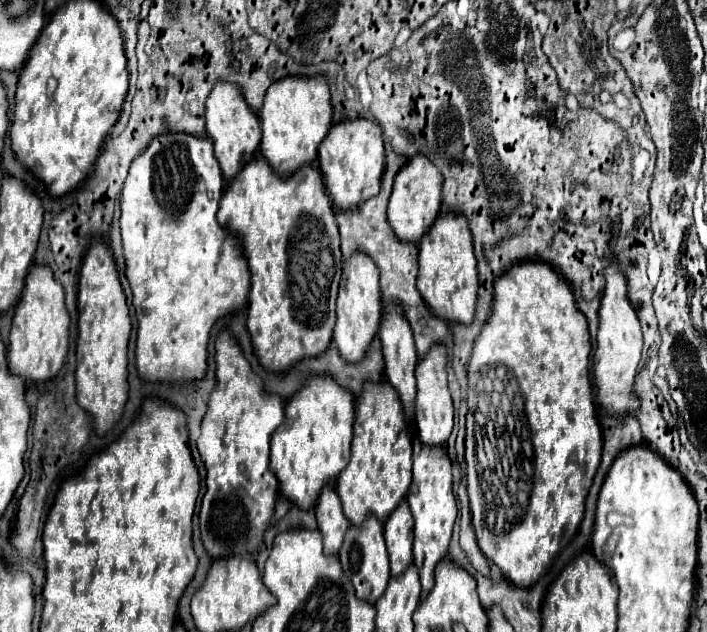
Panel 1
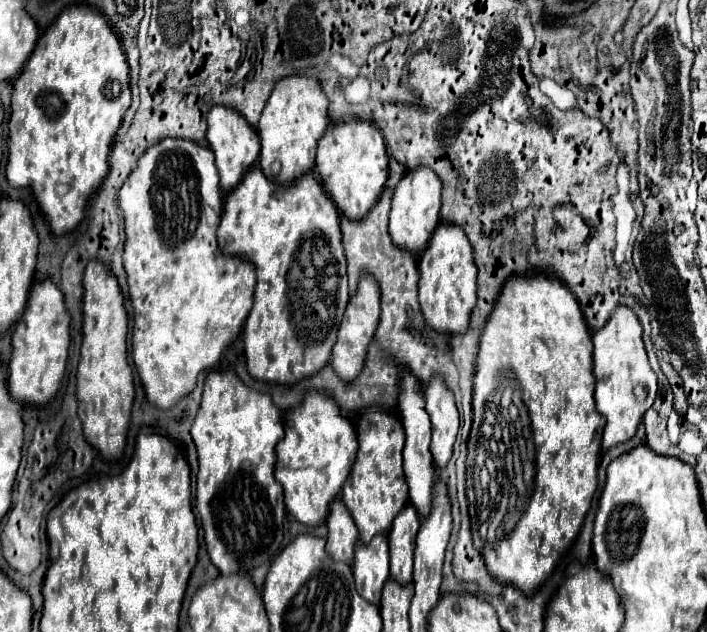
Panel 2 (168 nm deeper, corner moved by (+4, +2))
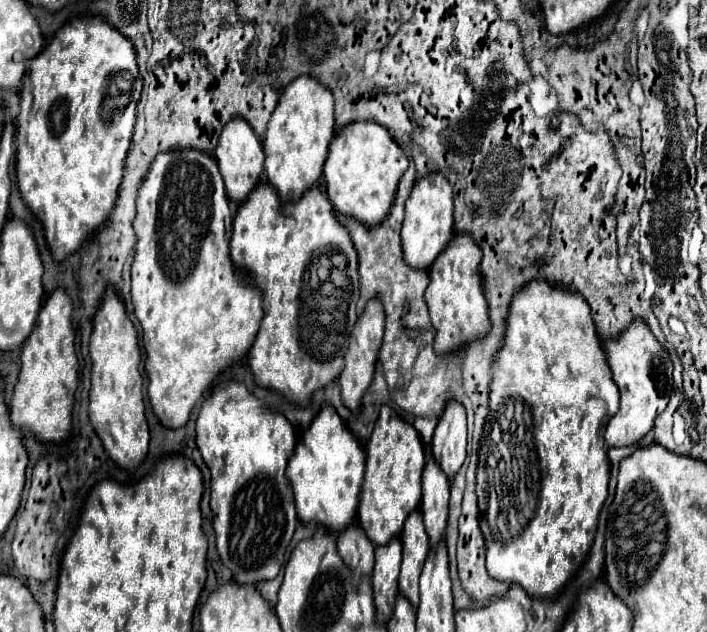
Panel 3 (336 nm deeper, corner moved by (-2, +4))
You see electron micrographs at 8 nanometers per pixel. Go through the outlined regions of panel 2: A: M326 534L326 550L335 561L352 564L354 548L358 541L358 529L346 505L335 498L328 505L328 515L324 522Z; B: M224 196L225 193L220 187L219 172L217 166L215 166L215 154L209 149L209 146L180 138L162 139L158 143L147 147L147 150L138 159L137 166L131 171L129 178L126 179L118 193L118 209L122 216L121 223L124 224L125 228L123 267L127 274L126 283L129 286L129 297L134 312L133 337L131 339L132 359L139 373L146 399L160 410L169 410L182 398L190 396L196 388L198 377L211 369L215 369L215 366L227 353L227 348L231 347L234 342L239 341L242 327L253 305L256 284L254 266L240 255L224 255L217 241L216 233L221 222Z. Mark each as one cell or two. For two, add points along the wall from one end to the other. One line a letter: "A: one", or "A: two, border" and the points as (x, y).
A: one
B: one

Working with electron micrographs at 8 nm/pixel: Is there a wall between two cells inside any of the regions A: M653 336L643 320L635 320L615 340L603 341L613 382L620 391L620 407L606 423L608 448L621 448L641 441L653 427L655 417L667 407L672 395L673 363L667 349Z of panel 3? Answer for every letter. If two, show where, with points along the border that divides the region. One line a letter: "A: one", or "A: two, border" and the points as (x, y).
A: one

